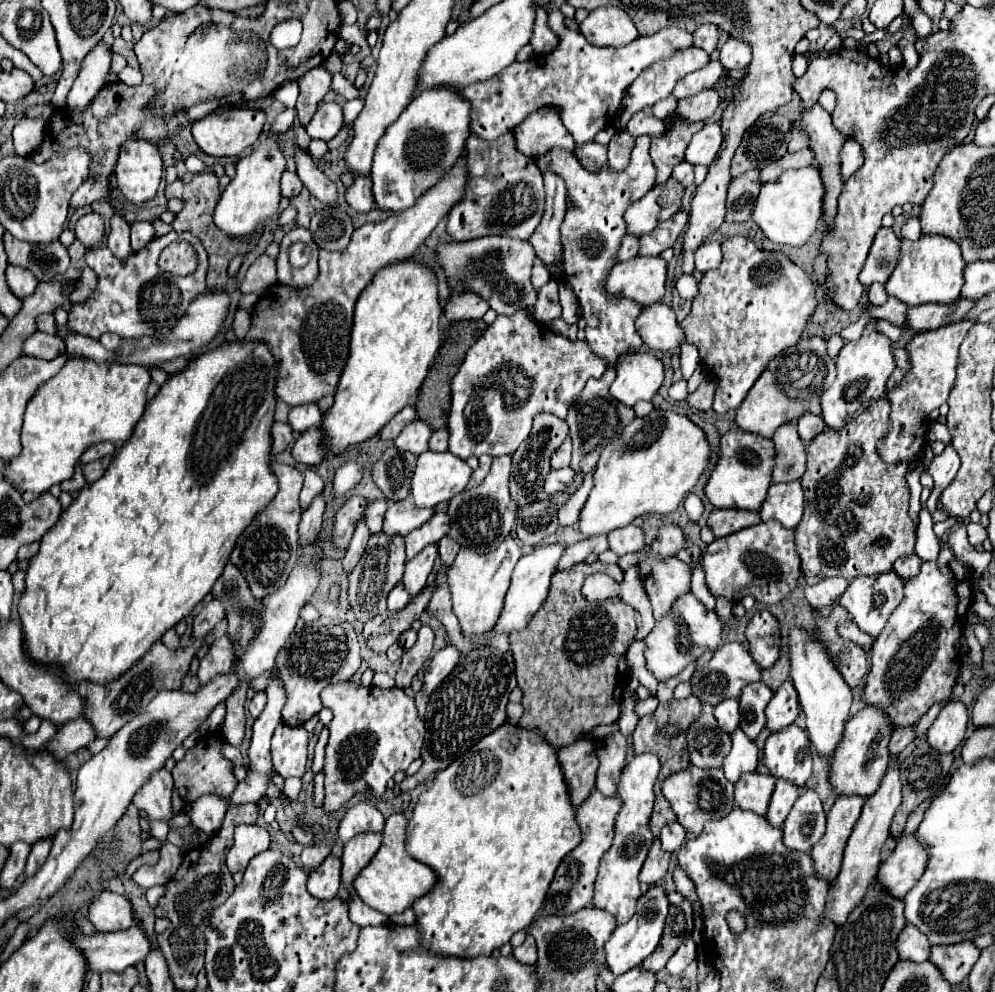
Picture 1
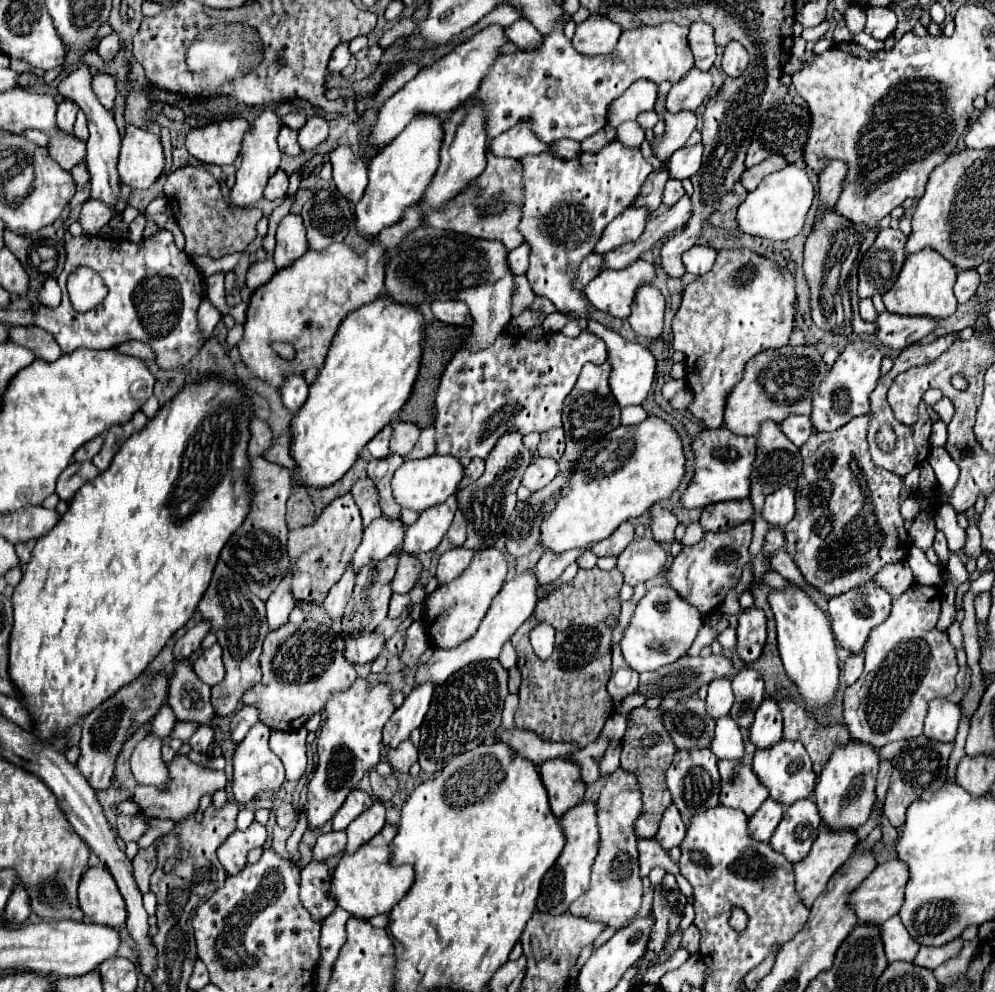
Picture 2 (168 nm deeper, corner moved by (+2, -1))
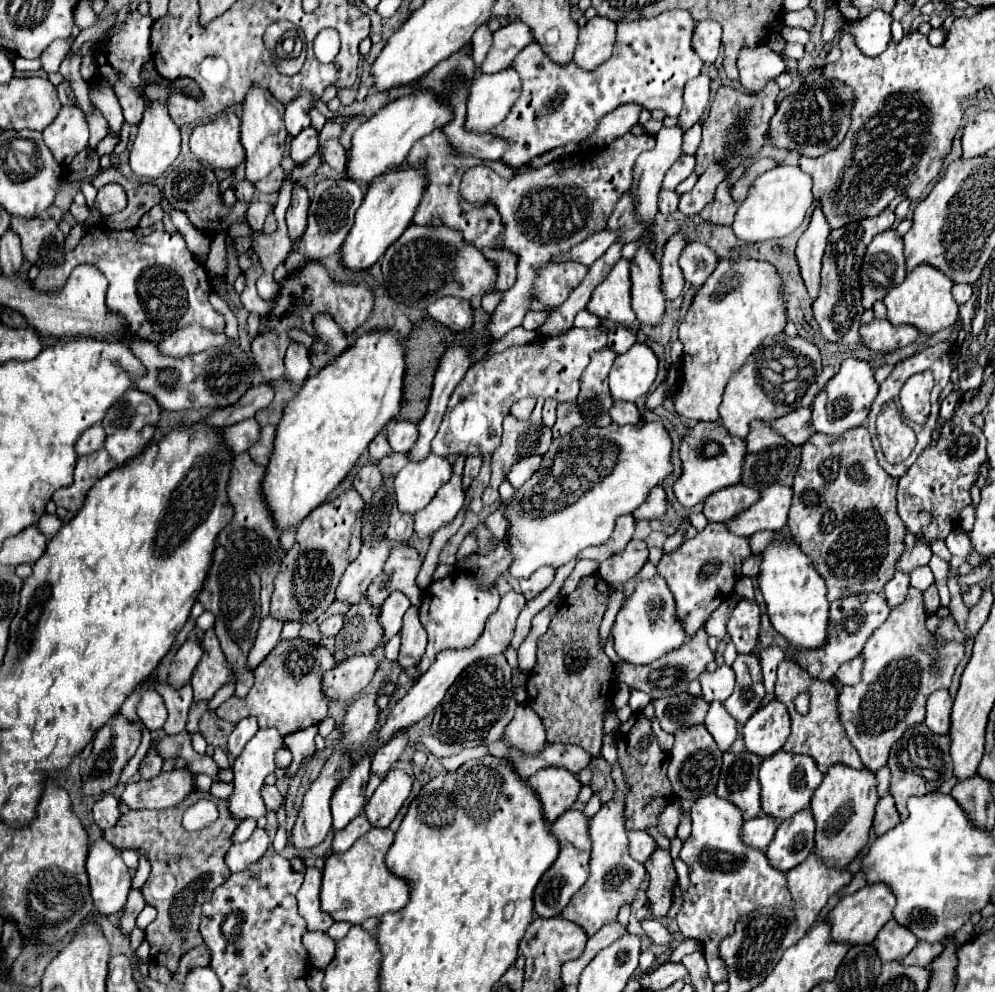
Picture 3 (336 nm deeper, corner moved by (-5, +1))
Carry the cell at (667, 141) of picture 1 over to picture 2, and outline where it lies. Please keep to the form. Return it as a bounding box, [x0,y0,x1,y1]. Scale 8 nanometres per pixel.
[632,163,668,213]

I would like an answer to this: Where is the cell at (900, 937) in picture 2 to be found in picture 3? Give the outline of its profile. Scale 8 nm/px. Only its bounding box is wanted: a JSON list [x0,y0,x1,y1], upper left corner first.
[873,919,917,961]

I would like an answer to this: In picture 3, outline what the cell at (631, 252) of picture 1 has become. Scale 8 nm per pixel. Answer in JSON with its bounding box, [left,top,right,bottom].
[535,261,587,307]

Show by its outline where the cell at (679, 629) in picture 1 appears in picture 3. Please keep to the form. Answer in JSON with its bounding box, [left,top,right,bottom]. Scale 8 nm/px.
[613,575,687,665]

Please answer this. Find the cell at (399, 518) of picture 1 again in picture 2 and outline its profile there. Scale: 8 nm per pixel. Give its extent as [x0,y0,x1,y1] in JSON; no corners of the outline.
[352,515,404,573]

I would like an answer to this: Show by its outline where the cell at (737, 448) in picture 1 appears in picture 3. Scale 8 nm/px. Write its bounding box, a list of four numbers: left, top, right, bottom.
[673,421,747,509]

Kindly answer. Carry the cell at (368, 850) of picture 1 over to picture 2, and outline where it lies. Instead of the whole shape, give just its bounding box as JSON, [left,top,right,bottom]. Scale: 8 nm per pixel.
[346,799,386,853]

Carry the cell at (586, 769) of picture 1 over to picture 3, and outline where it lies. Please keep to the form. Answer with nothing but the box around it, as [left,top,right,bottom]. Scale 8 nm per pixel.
[529,767,581,823]

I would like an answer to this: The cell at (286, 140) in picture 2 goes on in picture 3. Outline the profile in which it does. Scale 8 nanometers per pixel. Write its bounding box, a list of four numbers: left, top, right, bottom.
[285,93,313,137]

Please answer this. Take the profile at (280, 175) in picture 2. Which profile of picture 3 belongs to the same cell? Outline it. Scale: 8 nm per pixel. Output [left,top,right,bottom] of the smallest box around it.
[255,167,285,193]

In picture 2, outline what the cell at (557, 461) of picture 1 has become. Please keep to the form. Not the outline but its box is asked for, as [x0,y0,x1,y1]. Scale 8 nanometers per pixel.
[538,427,566,459]

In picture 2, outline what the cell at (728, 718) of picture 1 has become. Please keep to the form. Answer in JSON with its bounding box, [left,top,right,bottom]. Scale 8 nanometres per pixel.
[706,677,734,719]

